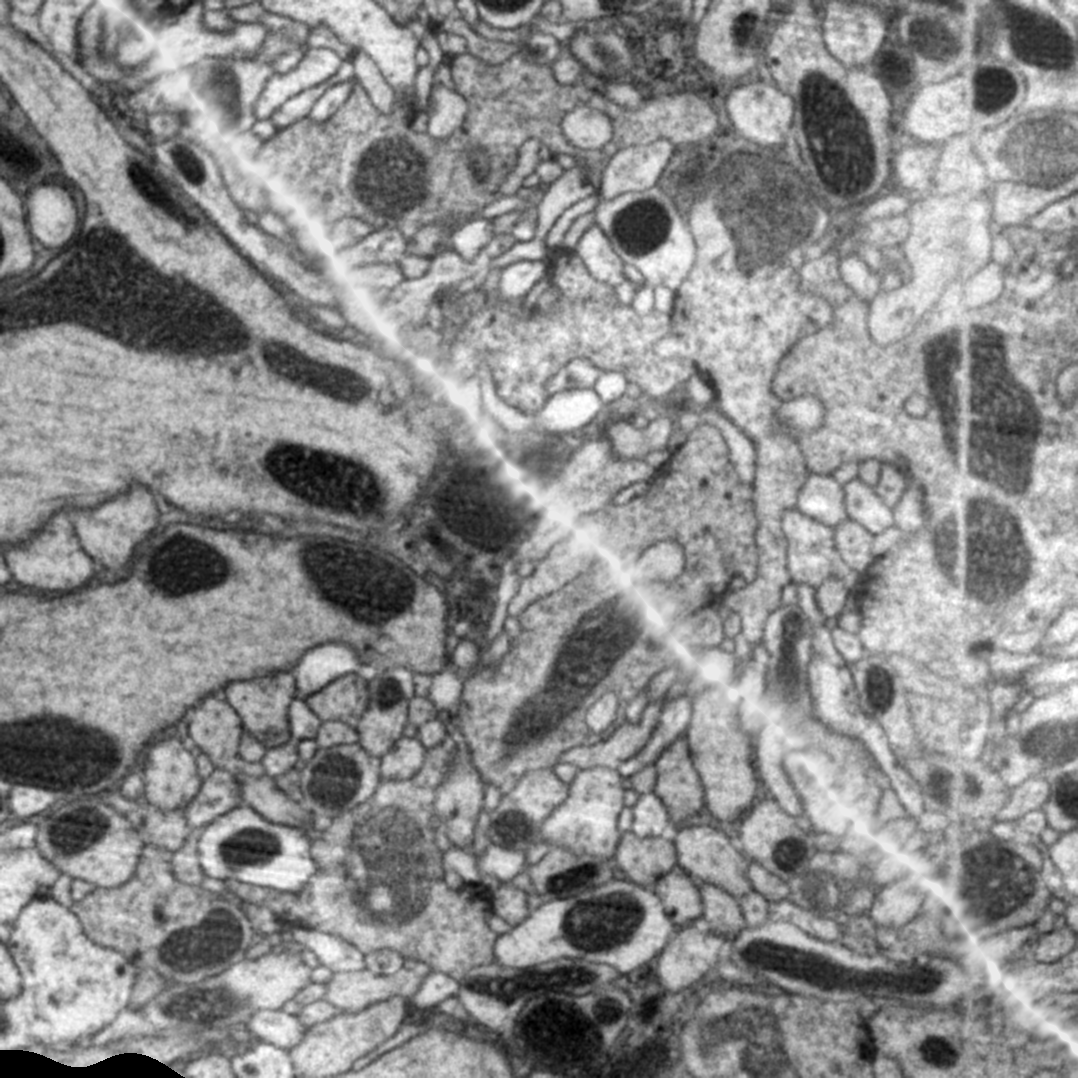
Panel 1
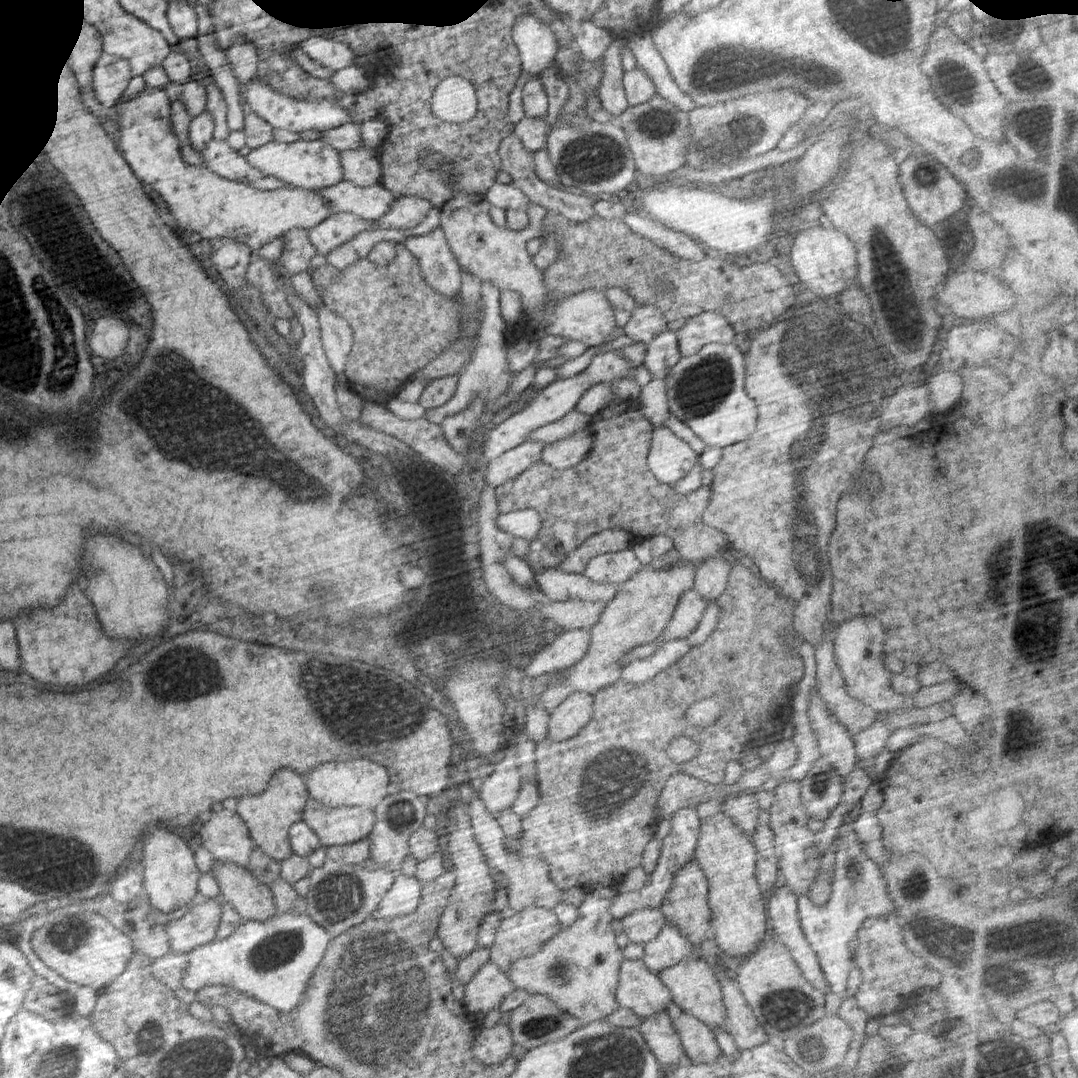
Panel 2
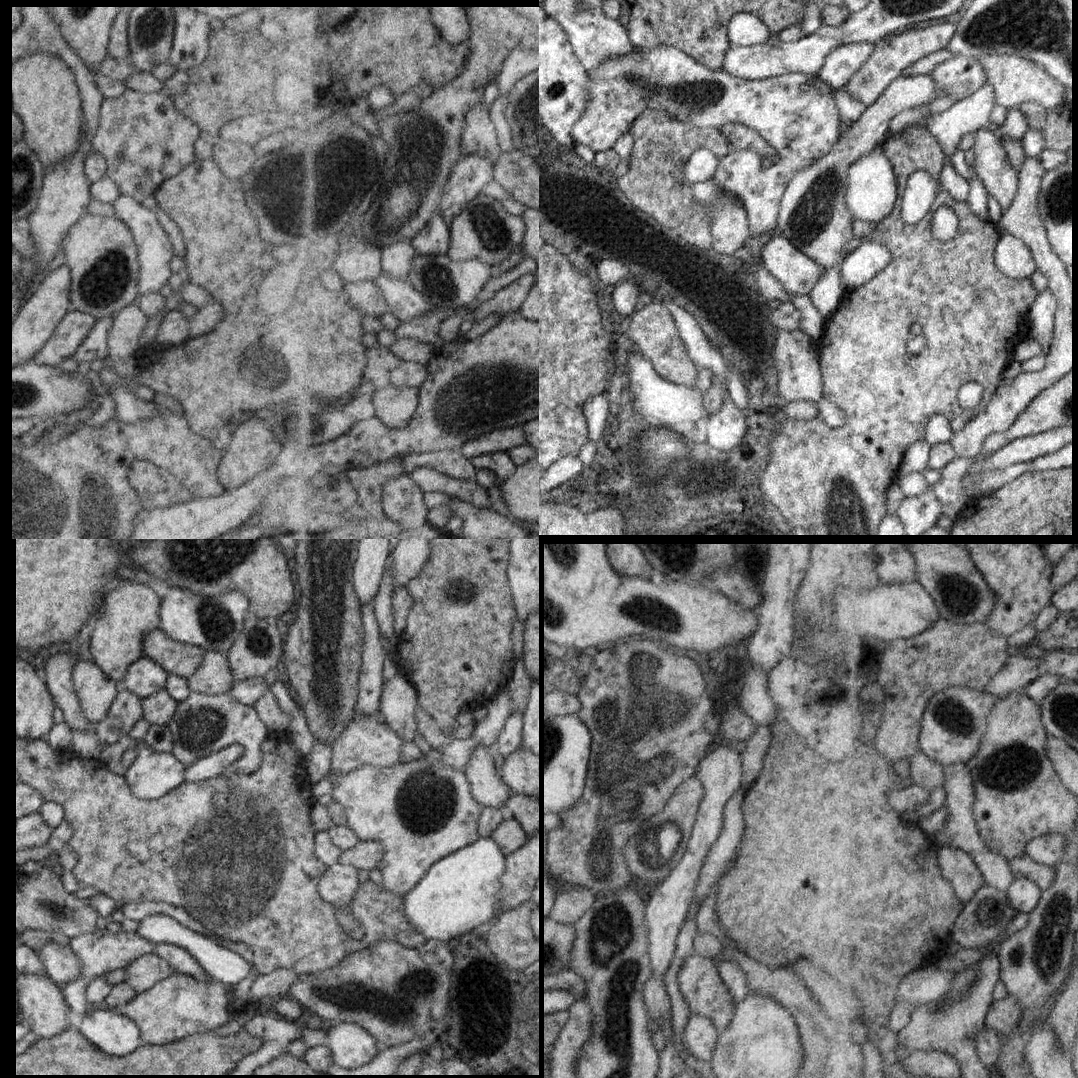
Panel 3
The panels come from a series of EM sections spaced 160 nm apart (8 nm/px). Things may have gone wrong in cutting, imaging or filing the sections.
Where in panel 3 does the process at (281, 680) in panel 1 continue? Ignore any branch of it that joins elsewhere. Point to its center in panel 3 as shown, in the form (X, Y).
(132, 609)

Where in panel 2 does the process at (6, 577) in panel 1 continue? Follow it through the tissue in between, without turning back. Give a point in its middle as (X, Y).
(0, 640)

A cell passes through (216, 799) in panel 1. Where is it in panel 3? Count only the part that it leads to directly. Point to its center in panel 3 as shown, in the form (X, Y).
(22, 800)

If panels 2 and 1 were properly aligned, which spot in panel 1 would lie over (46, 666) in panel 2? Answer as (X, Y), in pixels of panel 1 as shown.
(20, 563)

